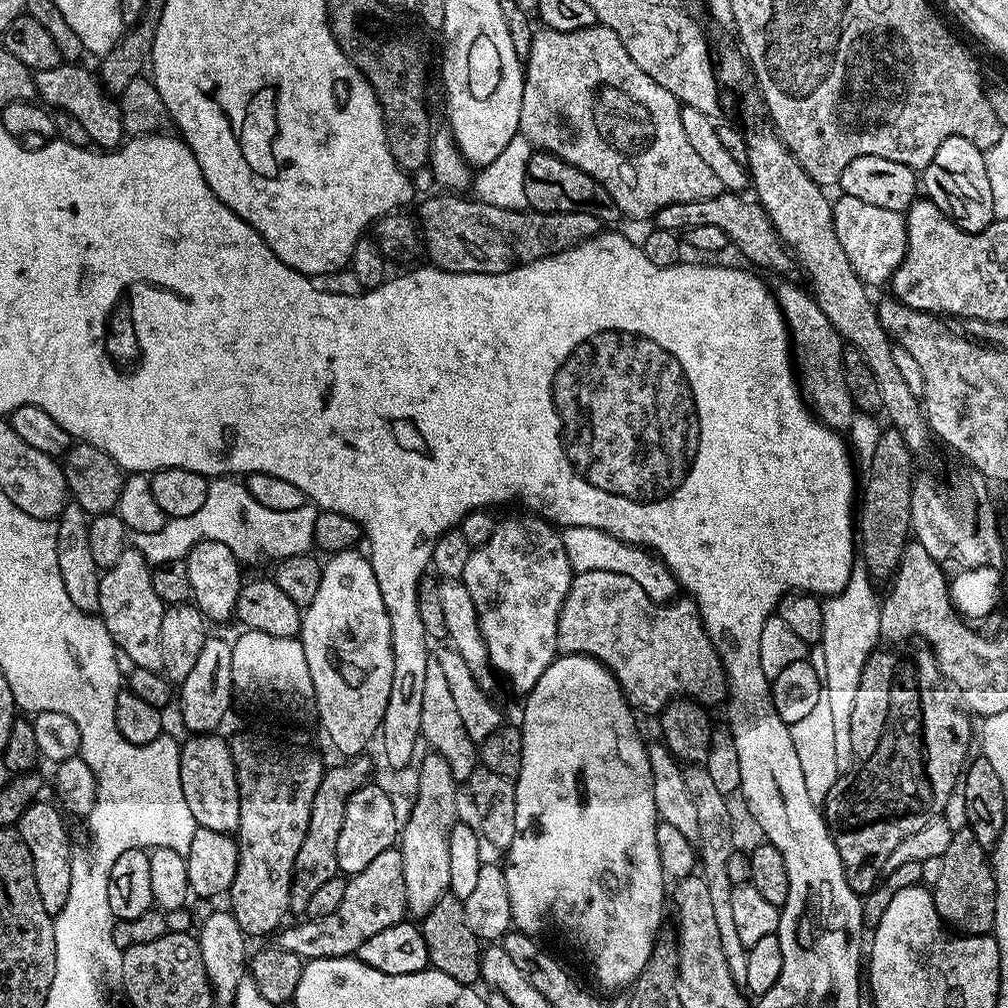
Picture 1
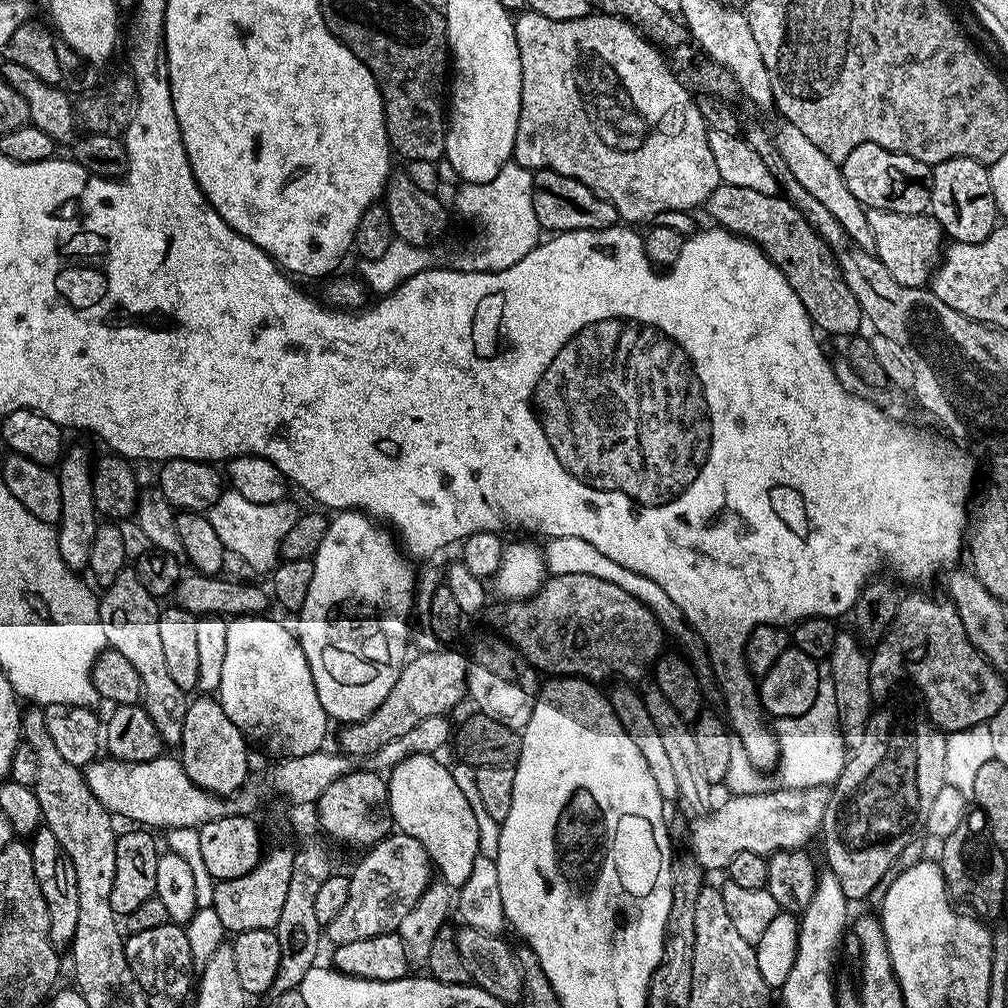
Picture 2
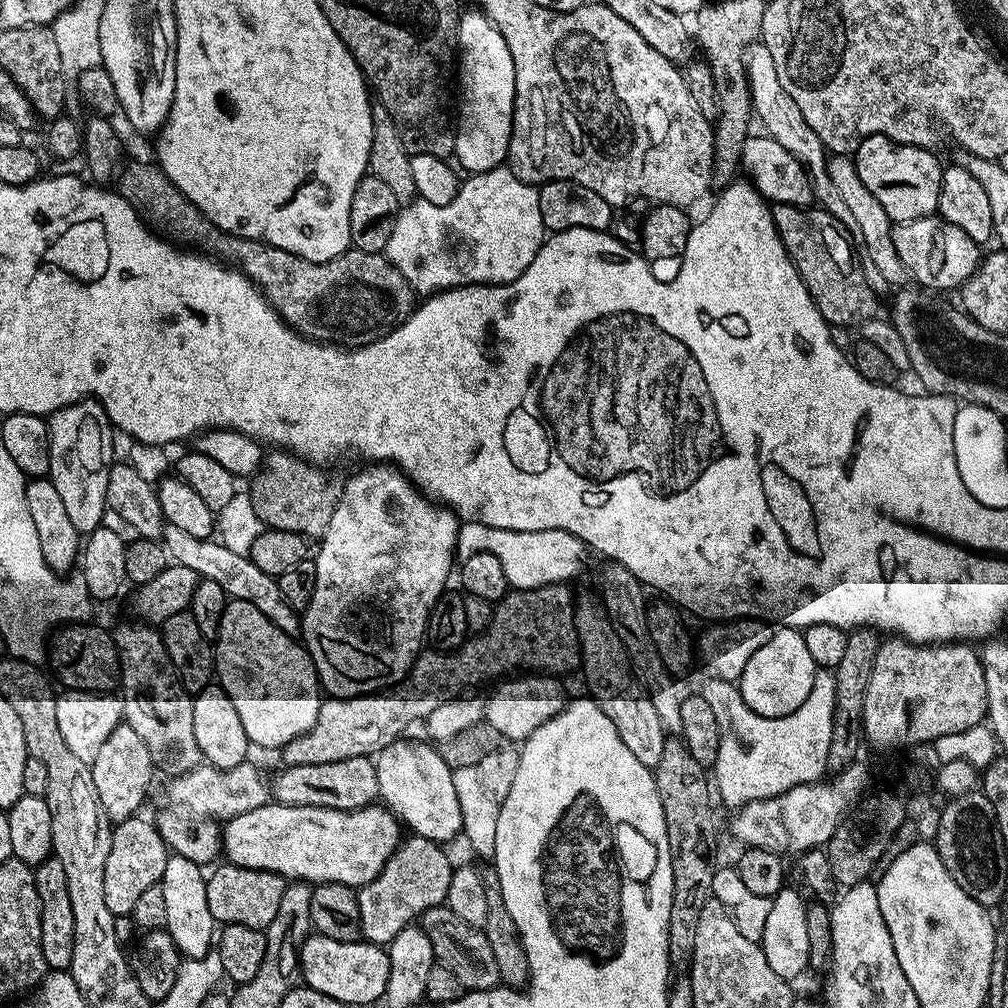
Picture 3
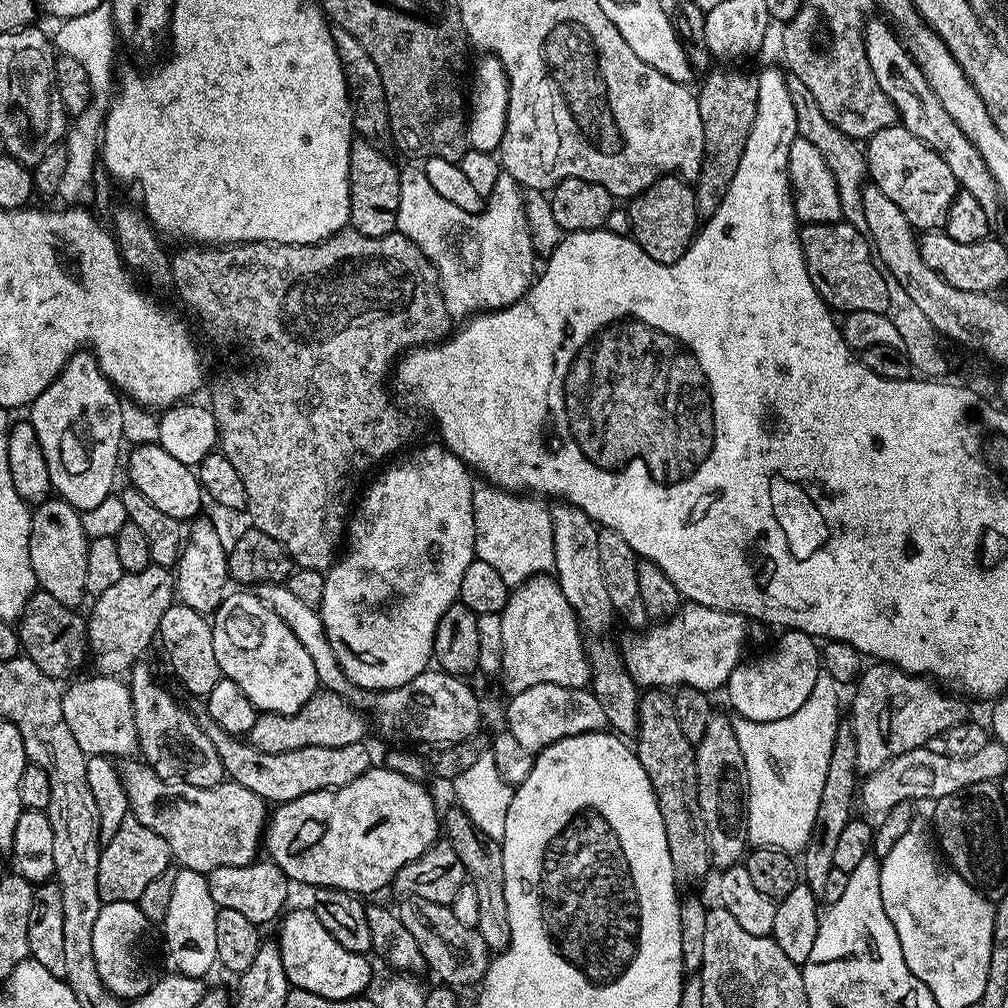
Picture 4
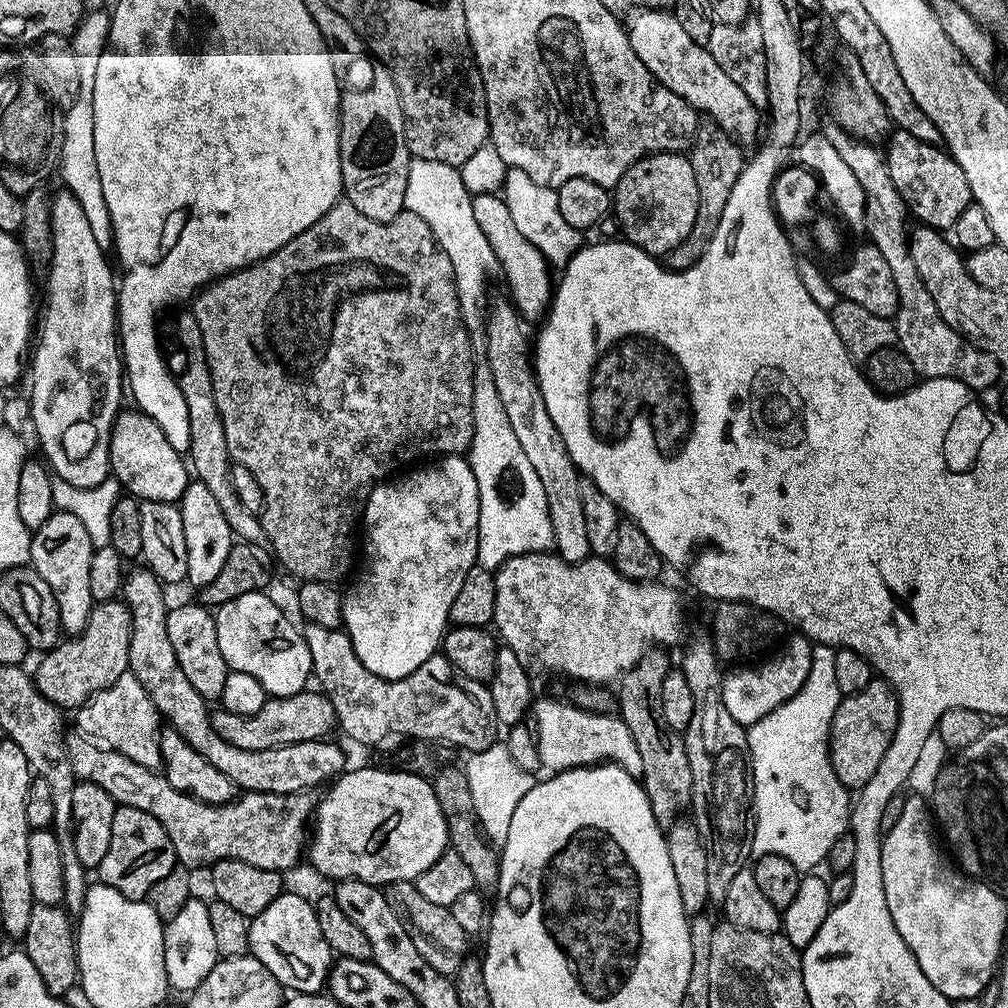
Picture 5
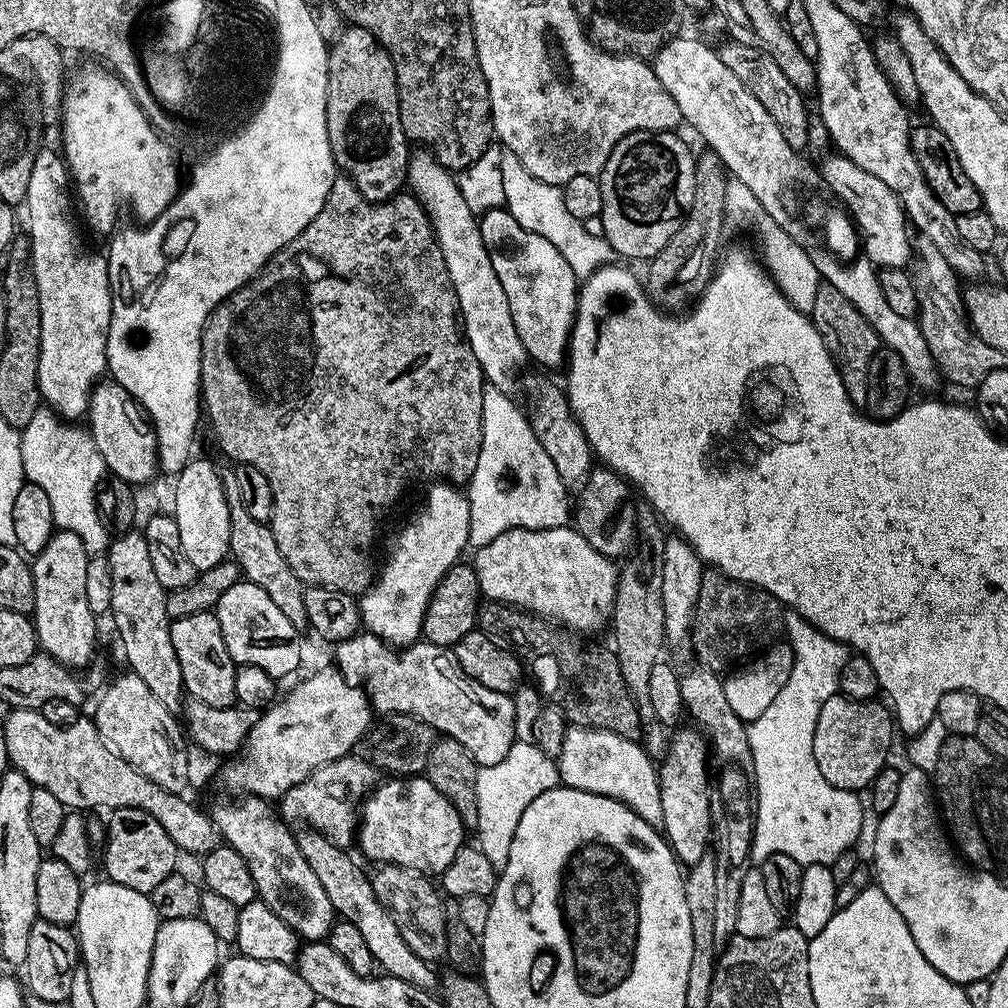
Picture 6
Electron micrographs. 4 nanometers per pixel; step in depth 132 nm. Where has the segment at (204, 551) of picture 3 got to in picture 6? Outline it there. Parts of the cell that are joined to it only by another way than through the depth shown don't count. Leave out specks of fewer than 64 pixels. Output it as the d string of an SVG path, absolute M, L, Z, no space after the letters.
M367 630L351 636L349 640L339 641L335 648L335 667L339 668L340 673L351 684L363 687L377 713L415 716L437 733L465 746L467 753L474 758L477 767L485 768L502 762L509 753L510 746L516 743L513 697L509 694L492 691L473 680L472 677L468 677L461 668L453 649L434 646L427 642L417 642L397 650L393 645L384 643L382 638L378 638Z

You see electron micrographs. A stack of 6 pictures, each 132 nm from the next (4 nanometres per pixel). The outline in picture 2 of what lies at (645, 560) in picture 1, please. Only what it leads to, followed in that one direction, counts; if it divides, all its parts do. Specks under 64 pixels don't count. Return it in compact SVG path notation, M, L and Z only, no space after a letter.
M554 536L543 545L542 551L547 571L553 576L591 574L594 578L606 578L606 582L614 582L614 586L622 586L622 590L626 590L626 594L634 594L634 598L638 598L638 602L642 602L652 611L654 618L660 623L660 627L664 629L665 633L671 639L673 636L685 648L683 651L686 653L687 659L692 661L693 668L701 674L709 671L708 651L705 650L704 643L700 641L699 634L688 623L682 610L678 610L678 605L670 598L670 594L666 594L666 590L662 590L662 586L658 586L658 582L646 578L646 574L638 574L626 566L618 566L618 562L614 562L614 558L606 558L606 554L602 554L602 550L598 550L598 546L590 546L590 542L585 542L583 538Z

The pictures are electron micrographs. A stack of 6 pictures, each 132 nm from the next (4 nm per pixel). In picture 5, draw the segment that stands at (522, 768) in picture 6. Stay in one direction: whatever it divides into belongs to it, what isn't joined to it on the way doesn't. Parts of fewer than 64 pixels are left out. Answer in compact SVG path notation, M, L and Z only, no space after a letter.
M495 742L486 750L473 752L467 759L462 767L466 782L470 782L470 794L474 797L474 810L478 810L478 822L489 841L502 846L506 842L506 834L510 834L510 822L514 818L514 810L518 810L518 802L526 798L533 786L533 773L522 770L522 766L514 762L504 742Z

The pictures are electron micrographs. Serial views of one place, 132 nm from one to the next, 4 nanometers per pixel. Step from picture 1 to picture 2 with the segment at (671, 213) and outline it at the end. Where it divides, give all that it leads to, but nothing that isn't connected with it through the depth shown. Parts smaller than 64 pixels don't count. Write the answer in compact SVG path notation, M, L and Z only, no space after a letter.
M722 182L714 190L714 194L710 194L710 198L704 201L702 208L703 211L708 211L713 225L751 240L768 255L770 262L778 266L778 270L782 270L786 282L794 286L794 294L802 298L802 306L806 306L806 314L821 333L829 332L832 336L851 338L861 331L860 324L865 323L864 312L858 306L858 298L850 294L850 286L846 286L846 278L842 278L842 270L830 246L826 246L824 239L810 226L810 222L806 222L804 215L791 202L785 200L783 195L761 194L758 190L746 190L746 186L730 186Z

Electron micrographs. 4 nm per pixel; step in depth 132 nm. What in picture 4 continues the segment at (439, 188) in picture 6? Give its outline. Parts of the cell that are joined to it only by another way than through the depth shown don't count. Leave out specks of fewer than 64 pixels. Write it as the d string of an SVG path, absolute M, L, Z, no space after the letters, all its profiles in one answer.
M556 502L551 505L550 511L554 526L554 579L560 583L562 594L566 594L566 602L570 602L583 635L588 638L604 636L612 628L614 613L606 582L602 582L602 565L598 562L600 528L573 504Z

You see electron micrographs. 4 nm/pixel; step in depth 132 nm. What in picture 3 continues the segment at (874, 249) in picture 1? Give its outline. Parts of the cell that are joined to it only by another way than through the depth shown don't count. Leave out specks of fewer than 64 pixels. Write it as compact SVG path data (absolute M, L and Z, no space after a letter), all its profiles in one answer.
M939 214L923 216L909 224L896 224L892 229L892 241L905 273L911 279L913 276L919 287L936 294L944 294L947 288L959 289L974 274L982 259L981 245L973 242L970 234L958 230L958 226L943 220Z

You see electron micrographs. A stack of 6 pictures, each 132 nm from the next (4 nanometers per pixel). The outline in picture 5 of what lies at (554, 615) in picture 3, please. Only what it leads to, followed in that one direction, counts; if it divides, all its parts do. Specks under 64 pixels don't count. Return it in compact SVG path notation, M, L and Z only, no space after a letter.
M305 690L293 696L274 696L268 699L258 710L258 714L230 714L223 710L212 712L212 725L218 730L221 738L226 738L230 746L239 746L241 750L270 750L287 744L298 742L310 742L311 740L323 740L329 735L331 728L337 727L336 711L330 702L330 698L319 690Z

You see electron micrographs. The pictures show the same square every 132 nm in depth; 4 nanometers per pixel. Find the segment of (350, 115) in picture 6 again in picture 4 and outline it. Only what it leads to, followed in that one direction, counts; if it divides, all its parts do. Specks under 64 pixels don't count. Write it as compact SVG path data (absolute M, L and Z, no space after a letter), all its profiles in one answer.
M353 139L350 150L350 170L348 185L350 186L350 202L352 209L348 215L351 227L367 236L385 236L396 231L398 218L398 194L400 193L400 168L386 153L380 149L379 143L371 140Z

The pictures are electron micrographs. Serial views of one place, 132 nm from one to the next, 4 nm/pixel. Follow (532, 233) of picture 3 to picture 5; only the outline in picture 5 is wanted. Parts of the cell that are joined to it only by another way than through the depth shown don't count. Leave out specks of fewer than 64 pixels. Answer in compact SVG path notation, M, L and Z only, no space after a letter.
M409 159L404 207L407 211L418 214L418 218L422 218L426 226L430 226L438 246L446 250L446 258L450 258L454 267L459 308L462 310L463 322L471 340L472 359L475 363L487 363L488 351L484 330L485 308L488 304L486 286L490 276L497 273L498 265L490 242L487 242L485 234L475 221L471 197L463 184L459 169L451 168L449 164L442 162Z

